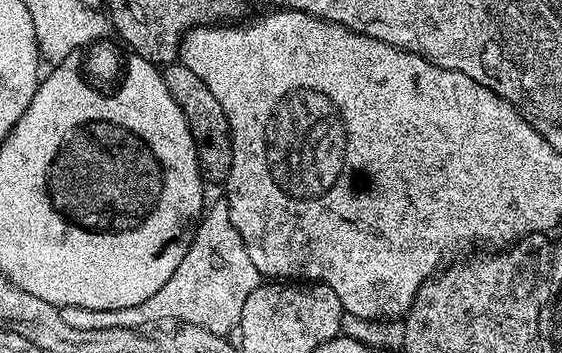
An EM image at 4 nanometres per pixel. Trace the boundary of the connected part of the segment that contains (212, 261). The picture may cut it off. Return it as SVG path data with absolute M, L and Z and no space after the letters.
M220 199L216 206L209 208L201 216L196 233L192 236L190 247L174 270L174 275L162 283L162 287L146 303L138 303L138 307L124 307L114 311L94 311L77 305L66 305L60 309L62 319L70 327L78 327L82 331L98 331L102 327L134 327L141 329L144 325L157 323L190 323L198 327L206 327L206 331L231 334L240 324L242 307L250 291L262 284L258 267L250 255L246 255L246 243L242 243L242 235L230 223L227 200Z

